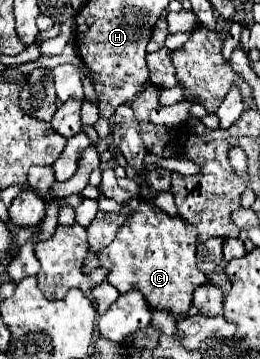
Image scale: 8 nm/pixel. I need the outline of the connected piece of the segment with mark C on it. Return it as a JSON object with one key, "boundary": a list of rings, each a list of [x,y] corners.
{"boundary":[[[140,199],[138,209],[126,217],[122,227],[118,227],[114,241],[98,255],[92,255],[84,267],[104,267],[110,271],[106,281],[120,293],[138,289],[144,293],[152,309],[168,307],[176,317],[186,317],[194,289],[208,281],[196,267],[196,237],[196,225],[188,221],[184,223],[180,215],[168,215],[154,203]]]}

